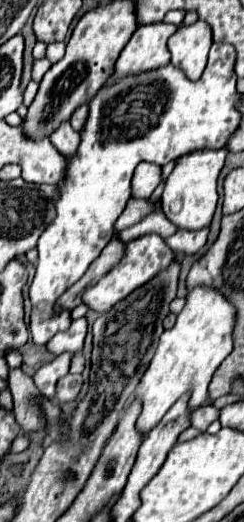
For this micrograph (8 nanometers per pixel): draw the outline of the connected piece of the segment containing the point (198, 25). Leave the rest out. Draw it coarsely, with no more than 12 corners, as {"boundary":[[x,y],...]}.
{"boundary":[[209,24],[179,26],[169,38],[171,64],[201,78],[211,48]]}

